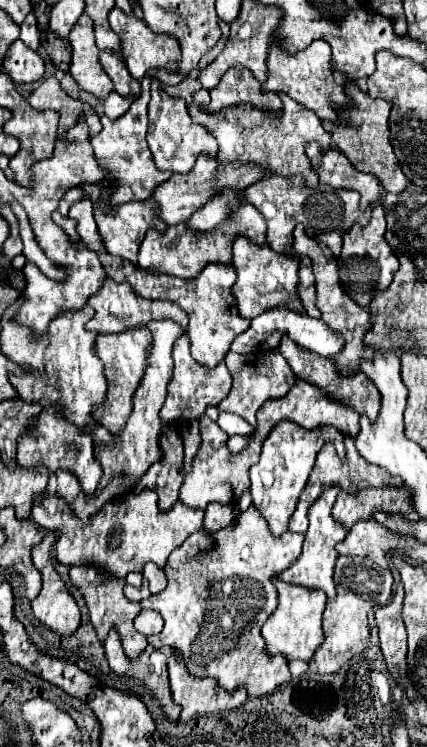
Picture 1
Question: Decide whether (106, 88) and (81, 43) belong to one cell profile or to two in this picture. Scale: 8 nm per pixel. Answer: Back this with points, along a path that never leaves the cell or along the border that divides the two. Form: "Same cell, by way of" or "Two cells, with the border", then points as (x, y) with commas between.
Same cell, by way of (82, 57)

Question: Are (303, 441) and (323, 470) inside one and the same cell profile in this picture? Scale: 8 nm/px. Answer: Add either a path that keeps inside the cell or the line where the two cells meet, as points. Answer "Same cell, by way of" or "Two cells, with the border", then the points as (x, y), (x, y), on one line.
Two cells, with the border (289, 531), (290, 518), (295, 513), (301, 493), (305, 491), (318, 452), (326, 444), (331, 444), (336, 449), (340, 460), (343, 463), (346, 462)

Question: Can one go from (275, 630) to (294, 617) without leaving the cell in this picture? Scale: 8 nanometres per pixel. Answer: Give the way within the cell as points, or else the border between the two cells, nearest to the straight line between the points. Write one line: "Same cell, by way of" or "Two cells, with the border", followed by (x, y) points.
Same cell, by way of (283, 623)

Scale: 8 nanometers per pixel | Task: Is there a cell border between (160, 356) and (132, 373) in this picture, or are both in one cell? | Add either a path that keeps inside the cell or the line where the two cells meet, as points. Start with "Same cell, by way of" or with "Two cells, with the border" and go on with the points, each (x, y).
Two cells, with the border (132, 413), (134, 392), (138, 389), (142, 376), (144, 376), (146, 368), (148, 368), (149, 355), (153, 344), (152, 333), (147, 327)

